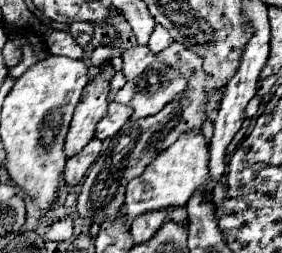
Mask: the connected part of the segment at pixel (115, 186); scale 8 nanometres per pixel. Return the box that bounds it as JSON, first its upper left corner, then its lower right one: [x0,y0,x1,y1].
[76,42,224,226]

